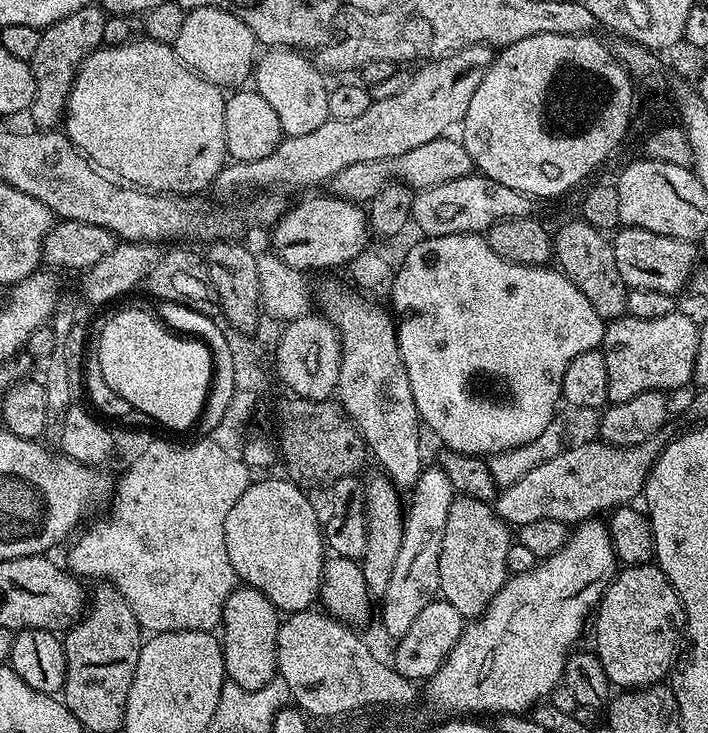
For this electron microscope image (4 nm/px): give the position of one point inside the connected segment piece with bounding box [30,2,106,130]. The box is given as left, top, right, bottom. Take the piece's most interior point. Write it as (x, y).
(62, 47)

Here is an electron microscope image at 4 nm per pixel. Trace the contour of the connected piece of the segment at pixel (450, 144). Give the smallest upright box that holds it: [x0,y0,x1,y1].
[330,134,474,205]

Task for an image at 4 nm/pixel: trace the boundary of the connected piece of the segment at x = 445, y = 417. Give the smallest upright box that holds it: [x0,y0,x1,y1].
[390,233,606,458]

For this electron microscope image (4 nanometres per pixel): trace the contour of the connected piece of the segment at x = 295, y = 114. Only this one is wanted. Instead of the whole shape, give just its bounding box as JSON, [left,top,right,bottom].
[254,46,330,136]

